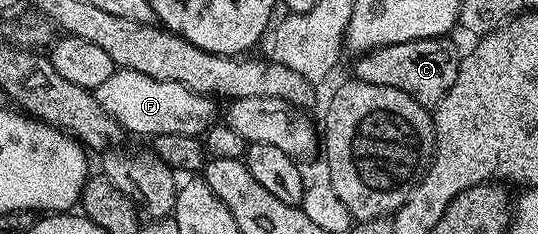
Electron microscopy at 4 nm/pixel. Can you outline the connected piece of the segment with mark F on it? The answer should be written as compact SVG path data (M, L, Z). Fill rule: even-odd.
M117 67L94 89L93 96L103 109L120 125L122 132L152 137L163 133L201 137L212 127L217 118L217 107L208 95L187 89L175 81L156 80L135 69Z

